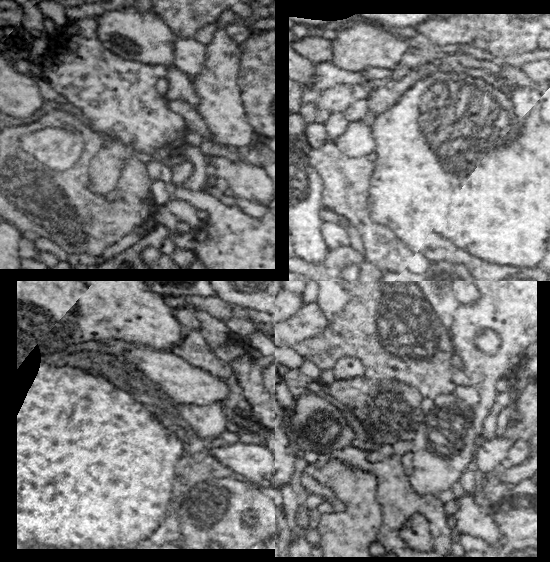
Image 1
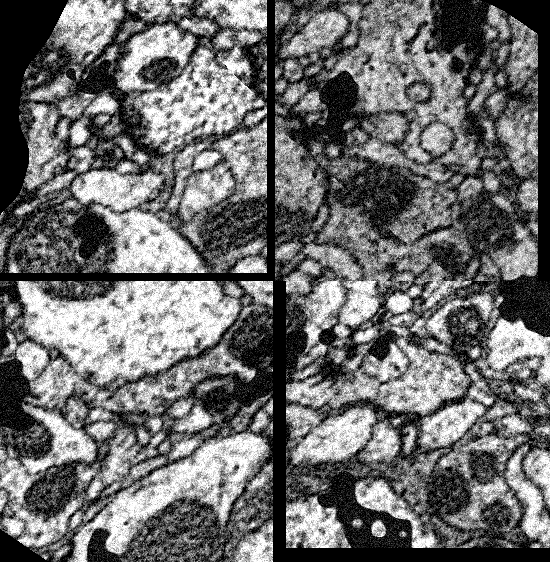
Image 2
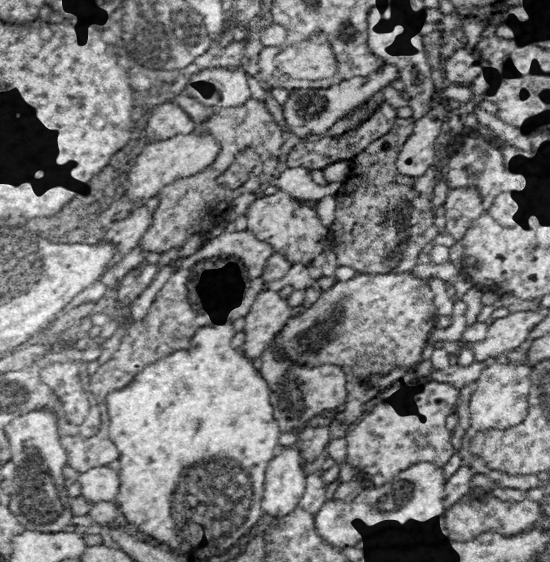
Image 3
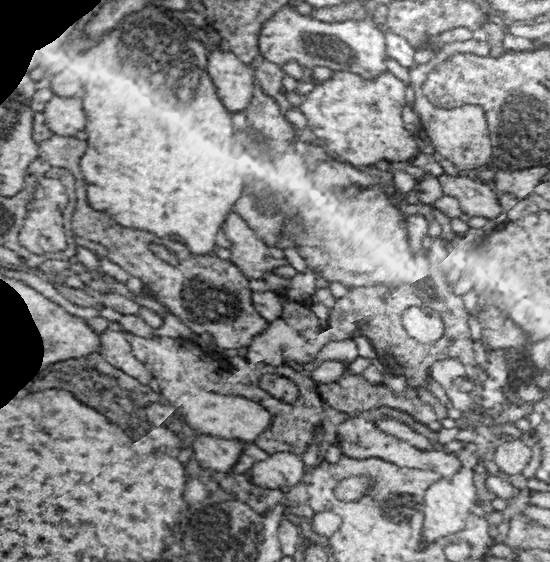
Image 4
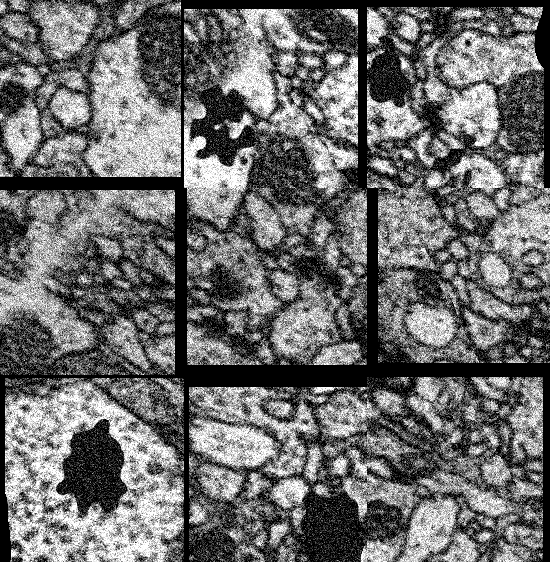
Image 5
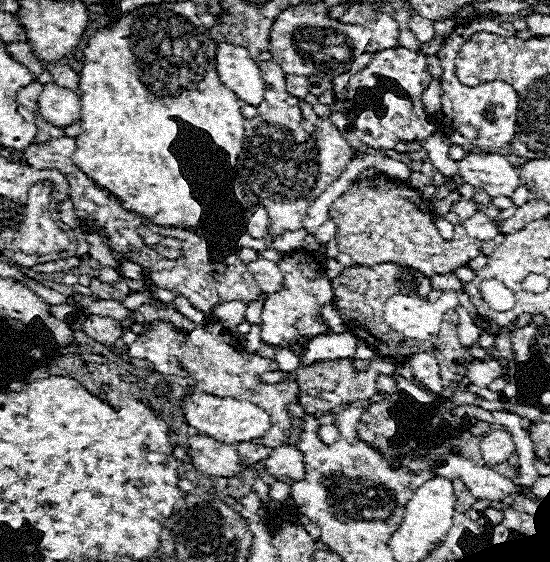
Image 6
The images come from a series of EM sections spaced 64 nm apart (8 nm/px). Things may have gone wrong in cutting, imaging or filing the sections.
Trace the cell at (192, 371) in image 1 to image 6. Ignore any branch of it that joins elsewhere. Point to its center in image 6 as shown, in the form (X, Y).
(229, 420)

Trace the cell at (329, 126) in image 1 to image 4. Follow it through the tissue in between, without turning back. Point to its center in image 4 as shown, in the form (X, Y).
(39, 102)

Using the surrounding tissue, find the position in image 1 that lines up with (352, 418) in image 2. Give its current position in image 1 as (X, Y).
(216, 383)

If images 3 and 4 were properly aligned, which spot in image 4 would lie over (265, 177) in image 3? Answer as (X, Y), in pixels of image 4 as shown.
(301, 380)

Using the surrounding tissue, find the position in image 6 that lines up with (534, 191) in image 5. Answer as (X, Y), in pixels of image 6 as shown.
(533, 214)

